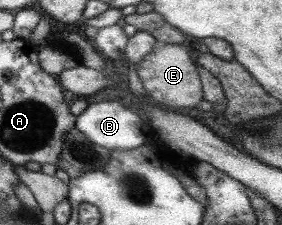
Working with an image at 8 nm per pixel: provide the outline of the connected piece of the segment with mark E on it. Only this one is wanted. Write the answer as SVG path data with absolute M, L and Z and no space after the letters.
M157 43L143 59L131 65L135 65L134 70L147 95L155 103L161 103L162 108L173 111L175 107L197 107L203 100L197 67L191 62L188 52L181 44Z

